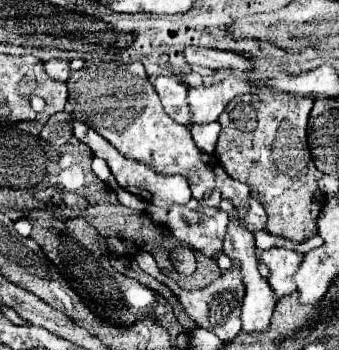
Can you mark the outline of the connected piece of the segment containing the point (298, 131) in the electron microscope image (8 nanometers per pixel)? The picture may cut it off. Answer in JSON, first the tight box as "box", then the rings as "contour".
{"box":[215,93,323,241],"contour":[[[247,93],[231,99],[231,105],[219,115],[221,135],[215,147],[215,155],[221,161],[229,177],[245,183],[255,193],[255,199],[267,209],[267,231],[291,241],[301,241],[303,237],[317,235],[317,215],[323,205],[323,193],[317,181],[323,173],[313,165],[313,157],[307,145],[307,121],[313,109],[313,99],[291,95],[291,93]]]}

